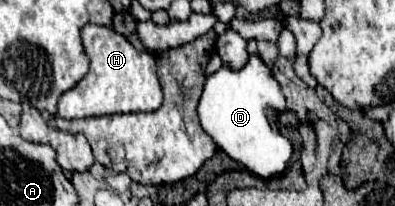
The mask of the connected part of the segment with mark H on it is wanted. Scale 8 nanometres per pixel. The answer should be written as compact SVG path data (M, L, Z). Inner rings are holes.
M86 24L82 28L82 42L86 56L90 58L90 72L80 80L76 88L60 96L60 118L70 120L120 112L152 112L162 106L162 90L156 78L154 54L136 50L122 34L98 24Z

